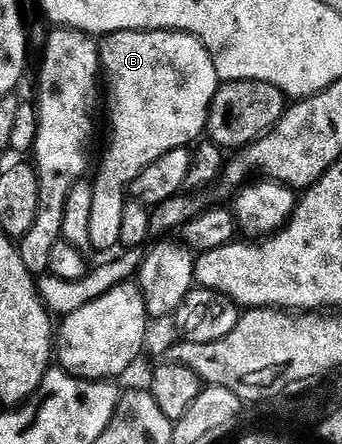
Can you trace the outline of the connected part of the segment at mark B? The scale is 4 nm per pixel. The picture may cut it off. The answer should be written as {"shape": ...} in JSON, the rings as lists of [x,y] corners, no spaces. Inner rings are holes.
{"shape":[[[120,31],[119,33],[107,33],[101,38],[98,51],[98,60],[100,62],[100,77],[104,82],[104,117],[110,124],[110,138],[106,141],[106,150],[102,153],[102,162],[97,162],[96,173],[98,169],[98,178],[93,178],[94,194],[92,195],[92,216],[88,226],[88,235],[90,236],[90,249],[114,249],[119,248],[120,241],[120,223],[123,222],[125,205],[128,201],[128,187],[133,183],[138,175],[150,164],[155,163],[156,159],[167,155],[170,151],[176,151],[177,148],[187,148],[193,146],[205,134],[206,120],[212,99],[216,95],[220,84],[216,75],[216,67],[208,55],[208,51],[195,37],[189,33],[176,33],[173,31]]]}

